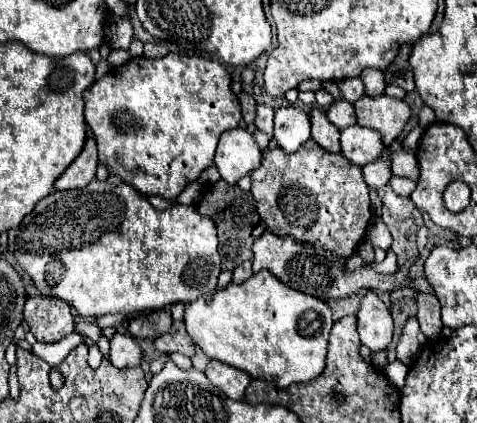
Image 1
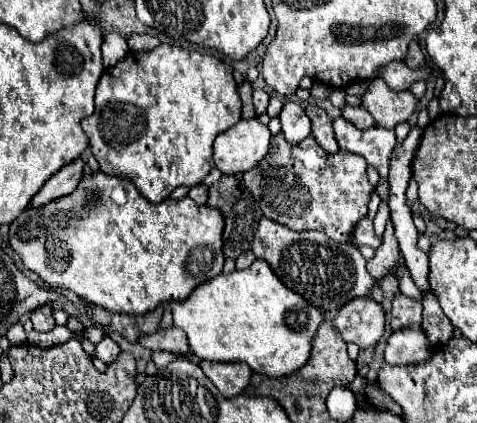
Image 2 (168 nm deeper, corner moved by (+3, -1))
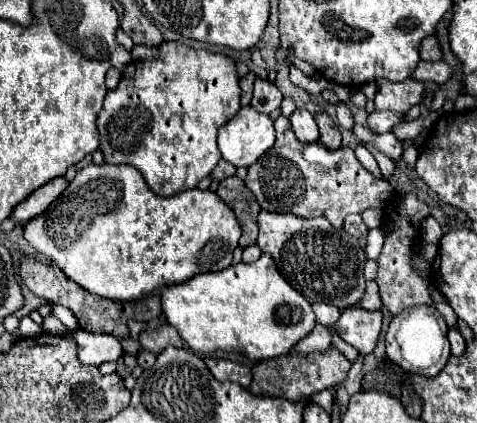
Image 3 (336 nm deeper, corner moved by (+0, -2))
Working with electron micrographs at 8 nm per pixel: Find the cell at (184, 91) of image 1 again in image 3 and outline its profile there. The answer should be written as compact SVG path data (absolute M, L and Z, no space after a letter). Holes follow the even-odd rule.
M162 42L160 44L160 54L152 60L132 60L124 70L122 70L122 78L118 82L118 86L114 90L108 90L106 98L104 98L104 106L98 114L98 120L96 120L96 126L98 126L98 134L100 134L100 150L104 154L104 162L106 164L128 164L128 166L134 166L146 180L148 188L158 194L158 196L174 196L178 192L184 192L184 190L190 190L190 188L196 188L196 184L210 176L214 166L218 164L220 160L220 152L218 152L218 146L216 146L216 132L220 126L224 126L228 120L232 120L240 110L240 86L238 86L238 76L236 76L236 66L234 66L234 60L224 56L224 54L218 54L218 52L208 52L208 50L194 50L194 48L188 48L180 42Z

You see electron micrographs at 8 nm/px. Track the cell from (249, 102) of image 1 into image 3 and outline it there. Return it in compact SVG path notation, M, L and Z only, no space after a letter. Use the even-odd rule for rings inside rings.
M250 72L244 78L240 78L240 88L242 88L242 106L248 106L252 100L252 84L254 84L256 76Z

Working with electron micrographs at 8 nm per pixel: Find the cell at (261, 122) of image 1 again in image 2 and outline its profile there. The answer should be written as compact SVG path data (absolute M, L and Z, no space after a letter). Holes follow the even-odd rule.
M261 89L253 91L253 103L255 103L255 113L263 115L267 111L267 103L269 103L269 95Z

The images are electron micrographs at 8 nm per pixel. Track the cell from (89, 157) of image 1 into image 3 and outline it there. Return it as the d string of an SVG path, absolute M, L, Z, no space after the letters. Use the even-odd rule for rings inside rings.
M64 176L50 180L48 184L44 184L36 192L32 192L32 196L28 196L28 200L24 200L24 204L18 204L10 218L18 224L24 224L24 222L40 216L66 188L68 188L68 180Z

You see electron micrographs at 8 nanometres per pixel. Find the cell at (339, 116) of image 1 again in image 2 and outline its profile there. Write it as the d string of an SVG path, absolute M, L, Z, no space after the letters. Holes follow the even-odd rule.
M343 107L343 117L357 127L373 127L373 117L363 107Z

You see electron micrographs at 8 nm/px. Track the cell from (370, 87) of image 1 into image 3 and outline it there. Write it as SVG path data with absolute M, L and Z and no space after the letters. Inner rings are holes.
M438 60L438 62L420 62L414 72L412 72L412 80L420 80L420 82L426 82L426 84L442 84L450 78L452 74L452 68Z

